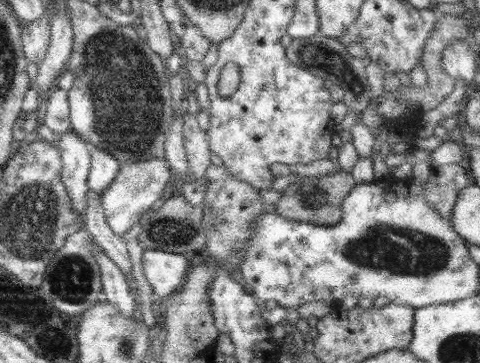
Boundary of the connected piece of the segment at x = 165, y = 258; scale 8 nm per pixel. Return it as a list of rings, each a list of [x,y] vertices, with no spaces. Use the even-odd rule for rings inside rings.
[[[155,249],[143,251],[145,278],[153,288],[157,300],[162,302],[180,289],[189,267],[188,260],[188,256],[181,256],[174,252]]]

